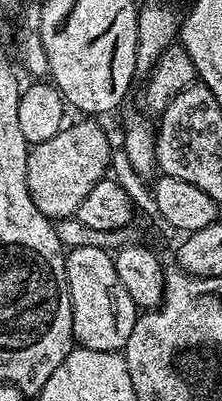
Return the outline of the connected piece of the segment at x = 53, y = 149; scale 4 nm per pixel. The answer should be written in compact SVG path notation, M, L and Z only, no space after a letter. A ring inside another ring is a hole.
M78 119L82 121L78 121L73 125L73 123L67 124L63 127L59 133L56 135L52 135L52 139L47 139L45 143L40 143L39 145L33 146L29 150L27 159L26 159L26 176L30 182L30 194L32 195L32 199L36 203L36 207L43 213L45 217L51 219L59 219L58 217L70 217L73 218L75 214L77 214L78 208L80 207L80 203L84 201L85 196L88 195L88 191L92 191L92 187L96 187L96 183L98 181L103 180L106 168L110 165L110 137L105 133L104 130L101 129L100 126L97 125L97 120L94 119Z

